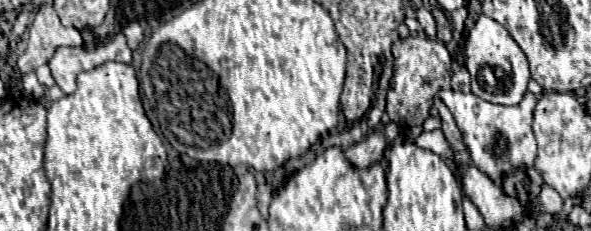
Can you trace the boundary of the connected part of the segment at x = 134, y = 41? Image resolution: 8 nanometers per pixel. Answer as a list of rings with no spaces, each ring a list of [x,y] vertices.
[[[131,22],[123,32],[125,32],[127,42],[129,42],[129,46],[131,46],[133,50],[139,48],[139,46],[143,44],[143,40],[145,40],[145,28],[143,28],[139,22]]]

